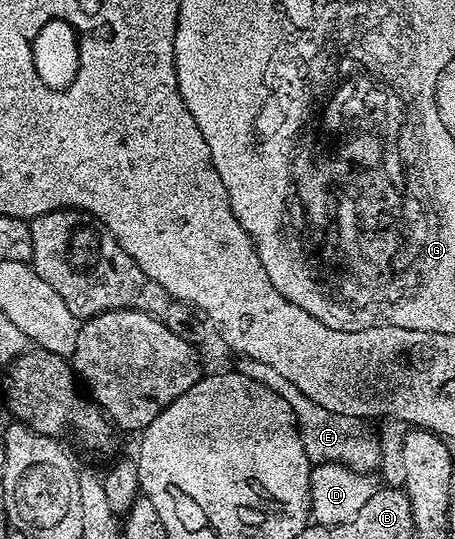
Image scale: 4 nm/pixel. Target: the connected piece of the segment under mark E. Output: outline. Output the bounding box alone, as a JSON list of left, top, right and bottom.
[266,373,380,472]

